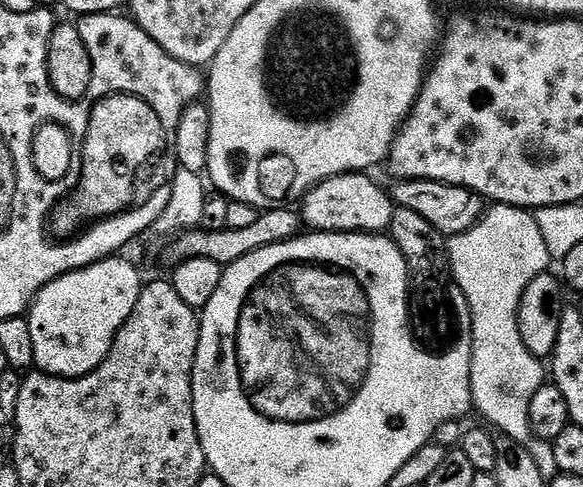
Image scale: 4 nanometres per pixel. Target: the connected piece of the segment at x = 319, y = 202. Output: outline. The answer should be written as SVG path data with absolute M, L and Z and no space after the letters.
M365 173L336 175L316 183L299 203L302 224L310 232L348 231L350 233L385 233L392 225L395 208L392 194Z

